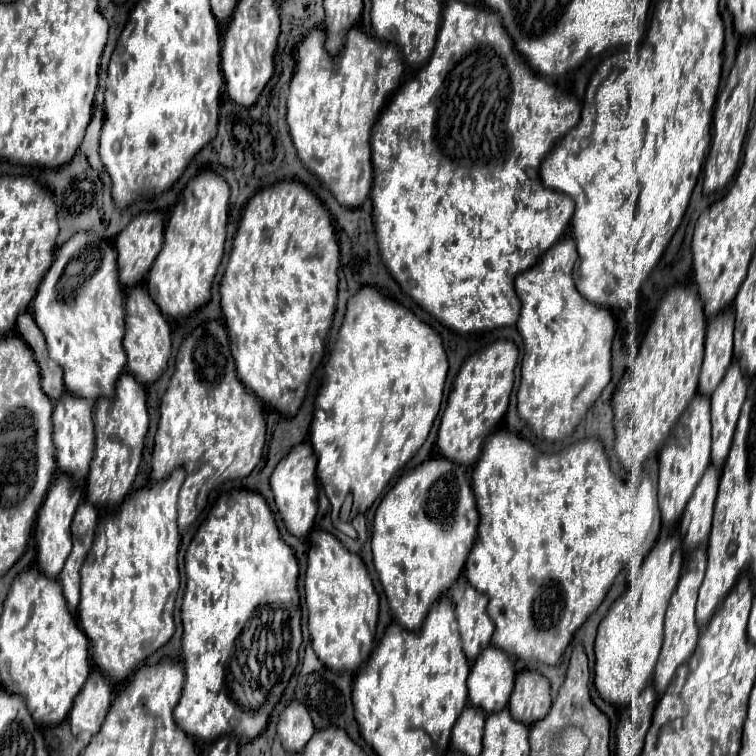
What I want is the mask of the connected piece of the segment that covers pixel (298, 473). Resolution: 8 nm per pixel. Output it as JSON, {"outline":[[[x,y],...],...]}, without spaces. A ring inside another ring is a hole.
{"outline":[[[301,442],[295,448],[291,448],[291,452],[275,466],[273,476],[271,476],[271,490],[275,496],[275,504],[277,510],[287,526],[287,530],[305,540],[309,530],[313,528],[315,522],[315,514],[317,514],[317,456],[313,454],[313,446],[309,446],[309,442]]]}

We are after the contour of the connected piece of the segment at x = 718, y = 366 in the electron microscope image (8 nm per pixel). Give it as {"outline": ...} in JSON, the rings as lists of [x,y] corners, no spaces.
{"outline":[[[725,310],[713,318],[705,336],[705,358],[699,376],[699,394],[709,396],[733,360],[733,314]]]}

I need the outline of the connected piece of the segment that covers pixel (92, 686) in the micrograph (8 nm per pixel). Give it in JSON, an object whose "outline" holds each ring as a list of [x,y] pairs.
{"outline":[[[93,670],[69,712],[69,726],[77,738],[89,742],[89,738],[99,732],[111,706],[111,694],[113,690],[107,678],[99,670]]]}

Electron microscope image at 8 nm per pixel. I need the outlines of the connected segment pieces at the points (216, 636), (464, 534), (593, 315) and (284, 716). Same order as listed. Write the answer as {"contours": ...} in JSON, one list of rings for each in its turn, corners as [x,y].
{"contours":[[[[241,490],[237,494],[229,494],[225,498],[219,498],[211,506],[211,512],[209,512],[205,524],[197,530],[197,534],[193,536],[193,540],[187,548],[185,576],[187,576],[187,586],[185,586],[185,594],[183,594],[183,602],[181,602],[181,620],[183,620],[183,646],[181,648],[183,648],[183,660],[185,660],[185,686],[183,686],[181,700],[175,708],[175,722],[181,726],[181,730],[185,730],[189,736],[193,736],[197,740],[211,740],[211,738],[217,738],[217,736],[227,734],[227,732],[233,732],[241,738],[255,738],[263,732],[275,704],[283,696],[283,690],[285,690],[285,686],[287,686],[287,682],[293,676],[293,670],[297,666],[297,652],[301,646],[301,608],[299,608],[299,592],[297,592],[297,576],[299,576],[297,558],[295,558],[295,552],[283,542],[283,538],[277,530],[275,518],[273,518],[273,514],[271,514],[271,510],[261,494]]],[[[429,458],[419,464],[411,474],[403,476],[381,500],[371,534],[373,548],[373,564],[381,578],[383,590],[387,594],[389,606],[393,610],[393,618],[407,630],[419,630],[425,614],[431,604],[439,598],[439,594],[447,592],[453,582],[463,572],[467,554],[473,546],[473,538],[477,532],[477,506],[471,484],[465,476],[465,468],[461,464],[449,462],[447,458]]],[[[561,238],[535,266],[521,272],[515,280],[523,306],[517,328],[525,342],[517,410],[543,440],[569,436],[611,378],[609,346],[615,320],[607,308],[589,302],[577,292],[573,282],[575,260],[573,238]]],[[[291,700],[285,710],[279,716],[279,724],[277,724],[277,736],[283,744],[283,748],[287,752],[295,752],[301,750],[305,746],[305,742],[309,742],[309,738],[313,736],[315,728],[309,716],[309,710],[305,708],[305,704]]]]}

